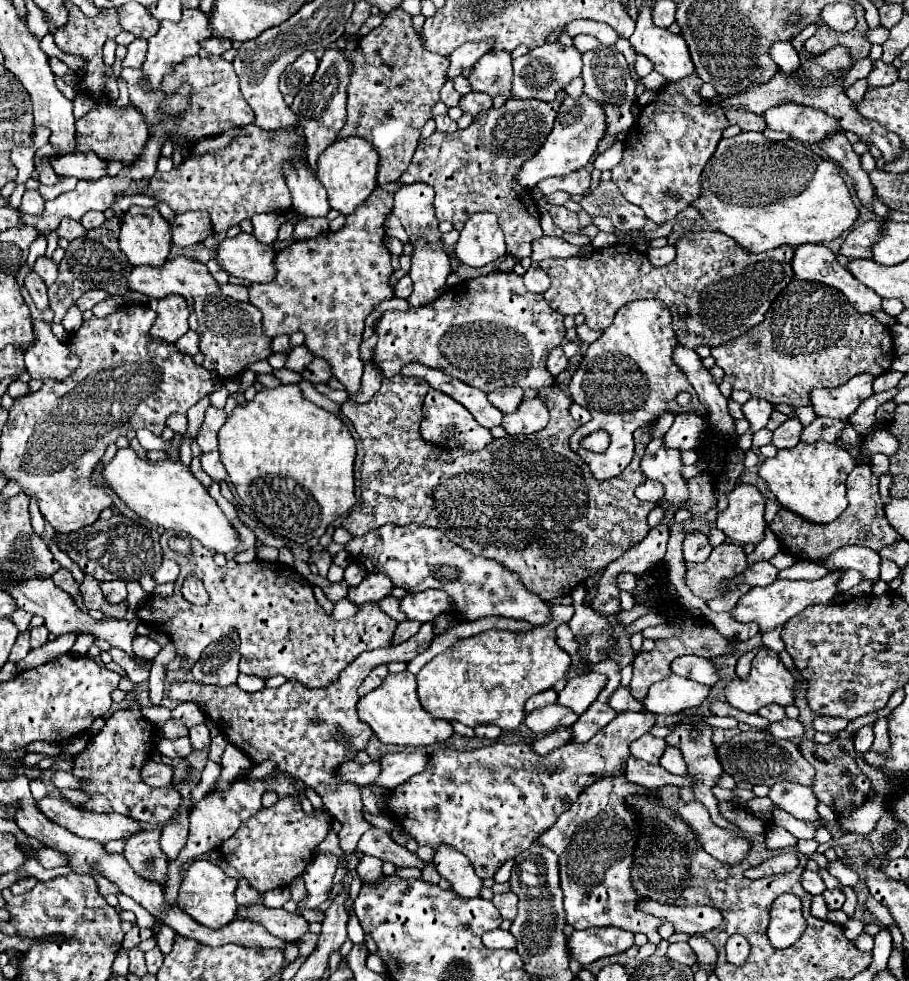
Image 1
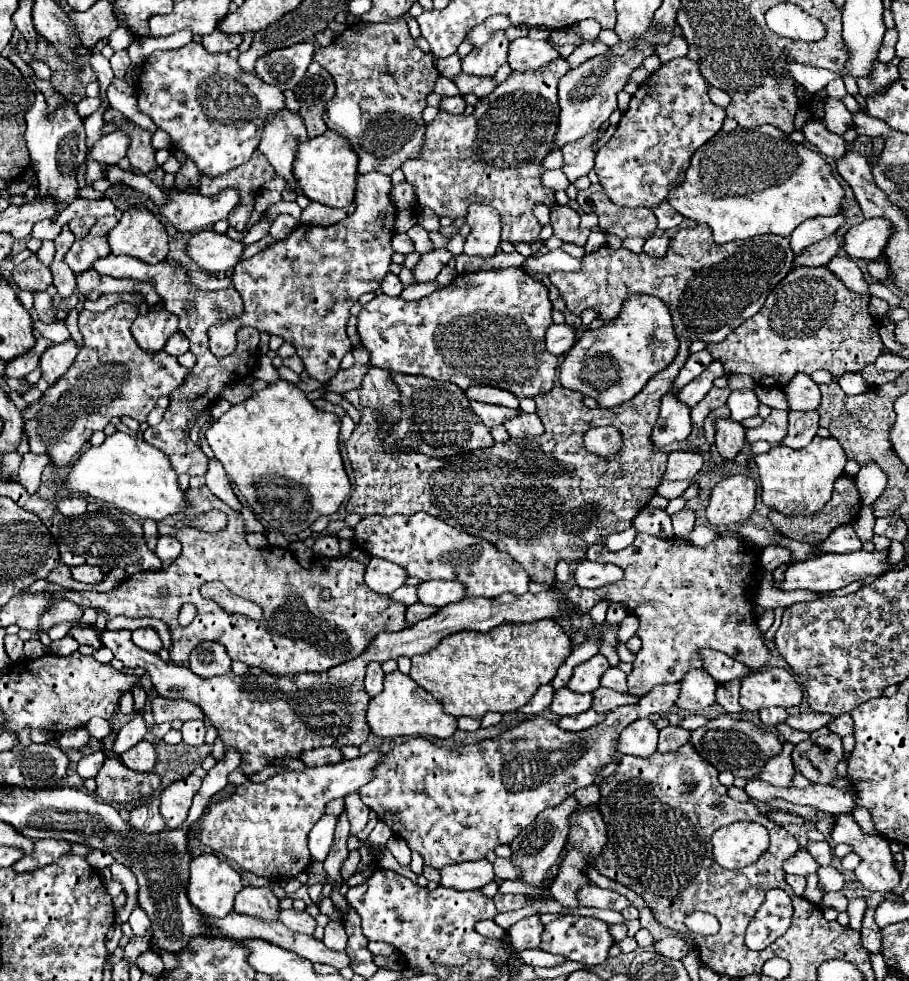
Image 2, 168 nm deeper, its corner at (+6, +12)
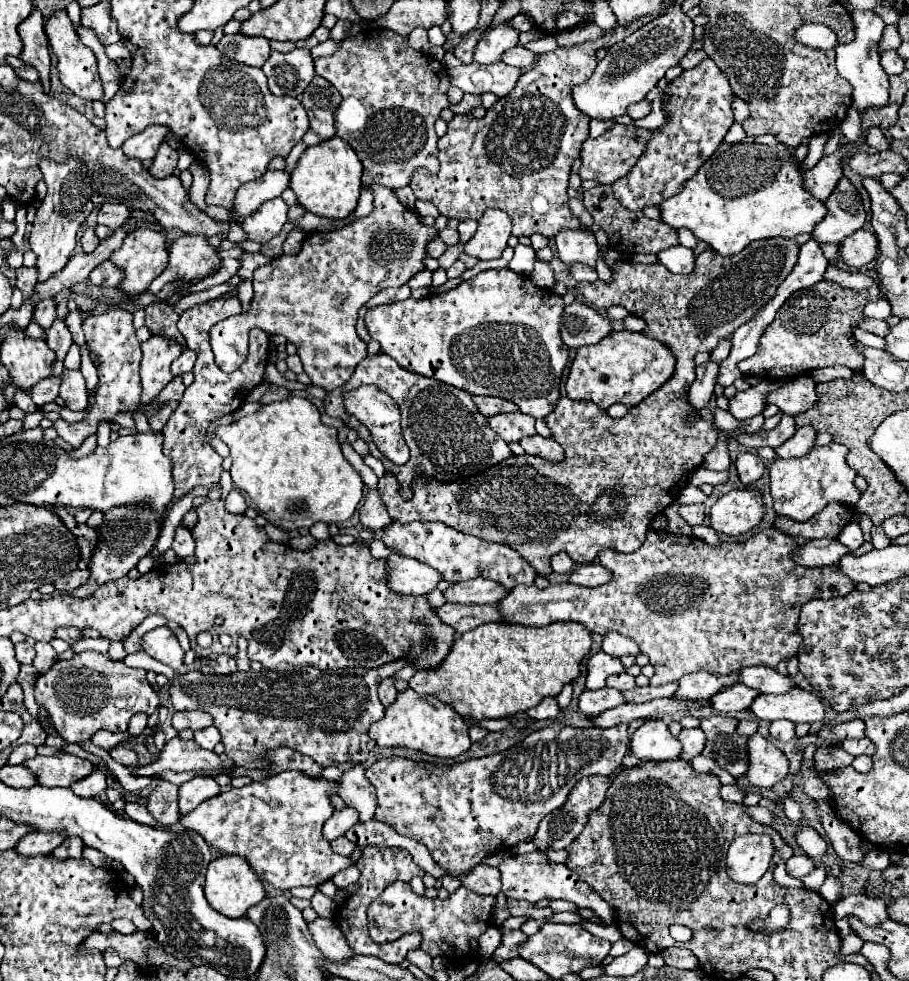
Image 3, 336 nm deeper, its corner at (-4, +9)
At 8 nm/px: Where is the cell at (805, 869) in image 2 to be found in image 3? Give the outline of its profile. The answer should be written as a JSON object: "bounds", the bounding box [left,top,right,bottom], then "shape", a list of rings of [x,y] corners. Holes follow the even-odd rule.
{"bounds":[787,854,815,878],"shape":[[[795,854],[787,860],[787,874],[793,878],[803,878],[815,868],[815,862],[805,854]]]}

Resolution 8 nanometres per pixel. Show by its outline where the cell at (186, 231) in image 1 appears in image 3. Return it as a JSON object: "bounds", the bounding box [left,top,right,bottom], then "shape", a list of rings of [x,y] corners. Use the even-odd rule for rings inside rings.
{"bounds":[233,168,289,216],"shape":[[[287,168],[275,170],[275,172],[267,170],[259,180],[247,182],[237,190],[233,216],[249,216],[263,202],[281,196],[281,192],[285,188],[289,188],[289,172],[287,172]]]}

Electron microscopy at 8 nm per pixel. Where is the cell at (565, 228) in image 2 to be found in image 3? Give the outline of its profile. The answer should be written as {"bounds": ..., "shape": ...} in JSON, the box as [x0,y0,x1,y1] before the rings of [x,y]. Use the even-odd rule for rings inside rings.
{"bounds":[555,230,599,268],"shape":[[[563,230],[555,236],[555,246],[557,246],[557,258],[567,268],[571,268],[577,262],[595,268],[599,248],[595,236],[589,230]]]}

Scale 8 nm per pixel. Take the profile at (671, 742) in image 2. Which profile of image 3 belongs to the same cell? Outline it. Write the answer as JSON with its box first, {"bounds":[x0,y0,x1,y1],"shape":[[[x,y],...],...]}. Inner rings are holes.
{"bounds":[677,728,705,760],"shape":[[[689,728],[689,730],[681,730],[681,734],[677,736],[679,742],[683,744],[683,760],[691,760],[695,756],[699,756],[705,748],[705,734],[701,728]]]}

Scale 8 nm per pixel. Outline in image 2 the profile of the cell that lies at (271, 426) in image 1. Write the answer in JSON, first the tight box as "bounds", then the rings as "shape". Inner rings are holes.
{"bounds":[205,379,351,535],"shape":[[[277,379],[265,389],[255,391],[243,403],[233,405],[205,431],[205,437],[215,457],[223,463],[229,479],[239,487],[241,495],[247,499],[247,505],[263,527],[283,535],[297,535],[311,527],[317,517],[335,513],[351,491],[351,483],[341,459],[339,429],[341,421],[335,413],[319,411],[297,385]]]}

